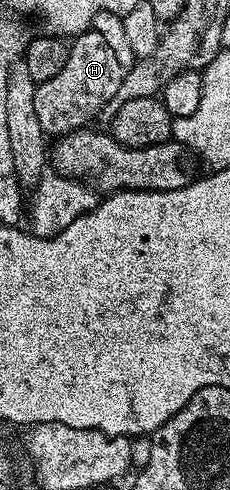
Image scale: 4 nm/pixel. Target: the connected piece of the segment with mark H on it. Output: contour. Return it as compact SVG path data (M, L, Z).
M93 29L78 32L70 40L65 69L61 69L61 73L57 73L57 77L38 84L33 93L33 110L37 112L37 121L41 121L41 129L48 136L58 137L84 126L88 122L87 118L95 114L98 116L105 104L117 93L117 89L121 89L124 74L125 69L121 65L121 61L117 61L113 49L109 49L109 45L105 45L101 33L97 33Z

